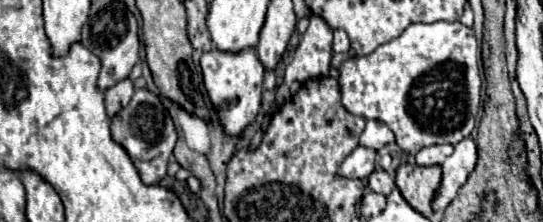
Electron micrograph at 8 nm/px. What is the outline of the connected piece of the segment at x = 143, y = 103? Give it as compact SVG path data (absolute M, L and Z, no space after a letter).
M136 89L128 107L124 107L112 119L110 131L112 131L112 139L118 145L122 145L126 149L126 153L130 155L134 167L140 173L140 179L146 185L156 185L166 175L166 165L168 165L168 159L176 145L176 127L168 115L168 111L164 109L164 105L160 103L160 99L154 93L150 93L148 89Z

